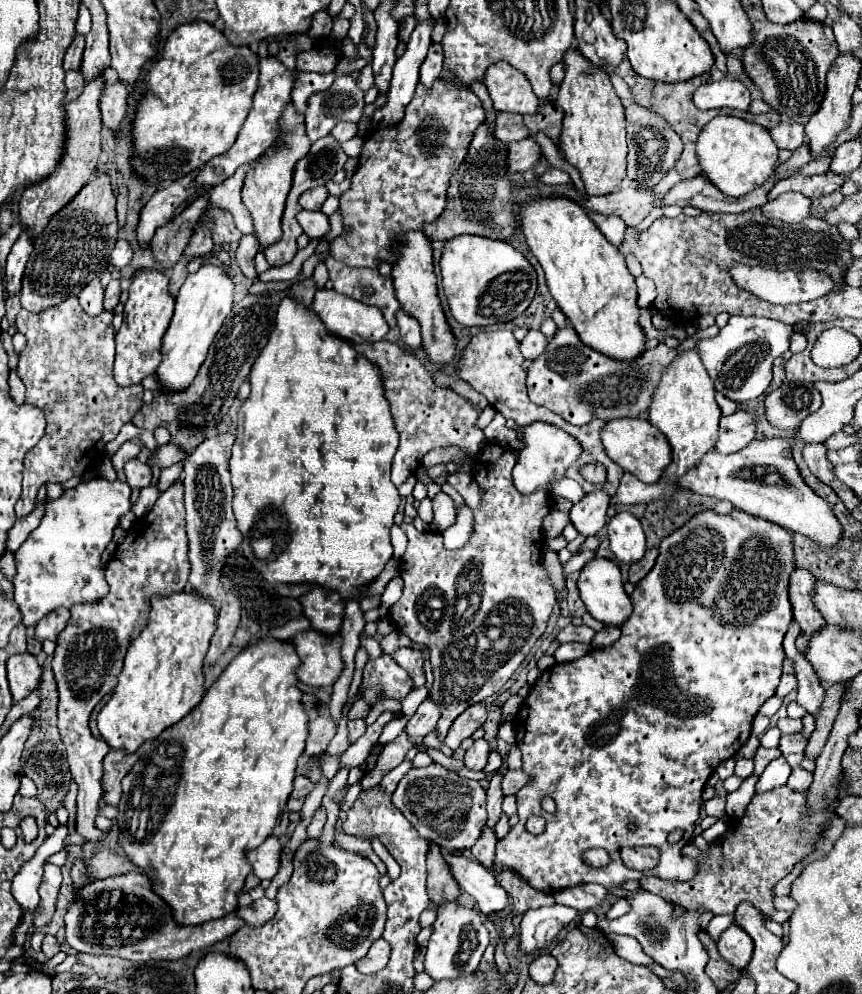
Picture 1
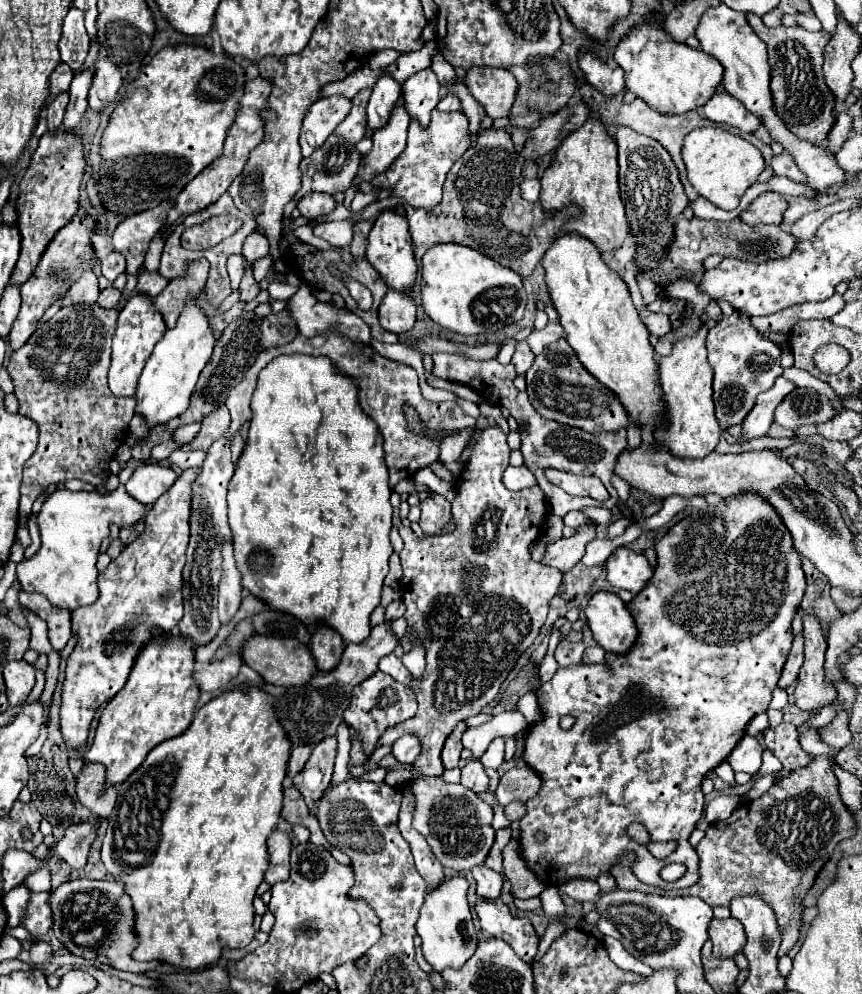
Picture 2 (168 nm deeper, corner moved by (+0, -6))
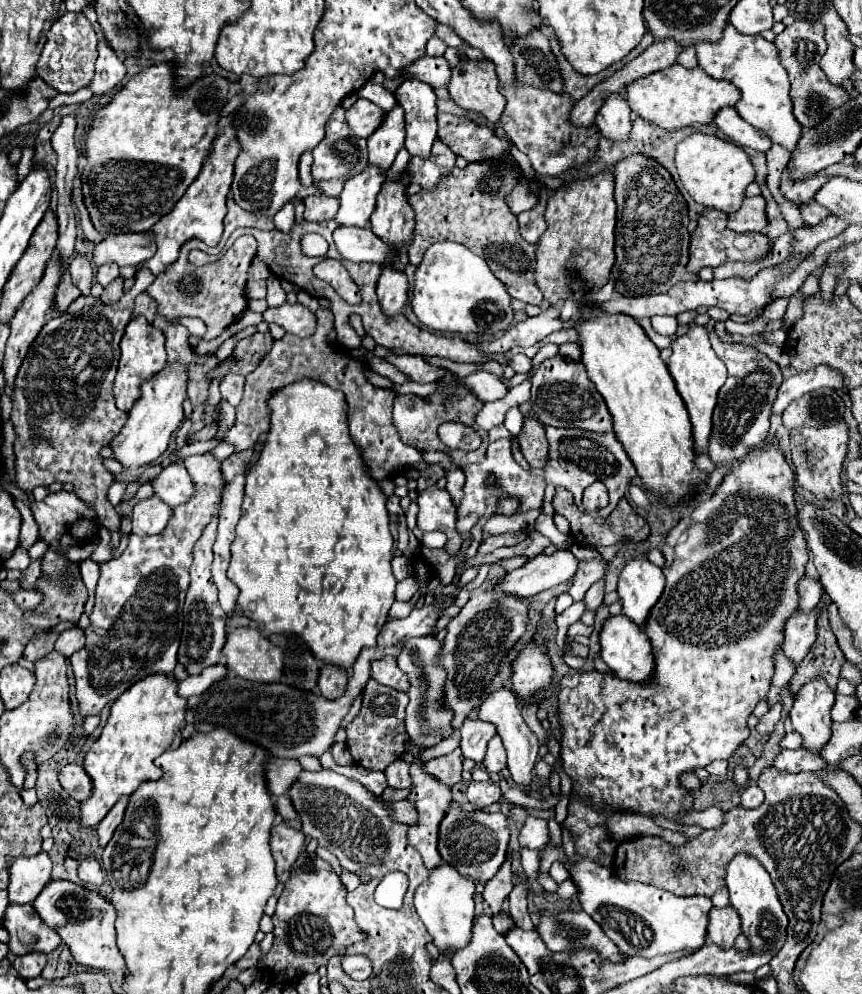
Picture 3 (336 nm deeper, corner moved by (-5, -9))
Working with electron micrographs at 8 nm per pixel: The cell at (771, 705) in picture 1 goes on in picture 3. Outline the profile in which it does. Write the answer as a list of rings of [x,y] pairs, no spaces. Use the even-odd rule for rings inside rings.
[[[779,652],[779,656],[775,656],[775,662],[777,662],[777,672],[773,676],[773,686],[777,688],[785,688],[795,672],[795,668],[789,664],[789,660],[783,656],[783,652]]]

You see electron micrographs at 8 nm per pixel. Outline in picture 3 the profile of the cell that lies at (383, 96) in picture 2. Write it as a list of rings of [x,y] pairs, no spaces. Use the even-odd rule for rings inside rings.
[[[395,104],[389,112],[385,112],[381,126],[367,138],[369,162],[381,166],[383,170],[389,170],[403,144],[405,144],[405,112],[401,110],[399,104]]]

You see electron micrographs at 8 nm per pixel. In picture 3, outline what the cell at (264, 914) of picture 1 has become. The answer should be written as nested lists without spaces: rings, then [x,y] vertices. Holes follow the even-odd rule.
[[[255,942],[249,950],[247,950],[247,954],[235,964],[239,970],[245,970],[245,968],[253,968],[253,966],[257,966],[257,962],[259,962],[259,956],[261,956],[261,946],[259,946],[259,942]]]

